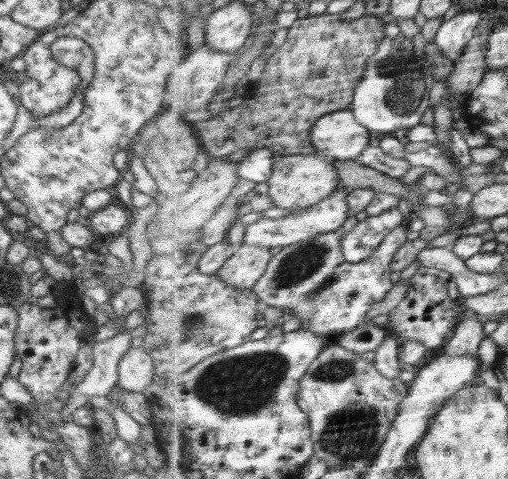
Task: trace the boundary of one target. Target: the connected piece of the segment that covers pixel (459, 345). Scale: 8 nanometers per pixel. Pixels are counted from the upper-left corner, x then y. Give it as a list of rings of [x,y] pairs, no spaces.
[[[468,318],[457,325],[441,353],[448,355],[476,355],[487,338],[484,323],[478,318]]]

